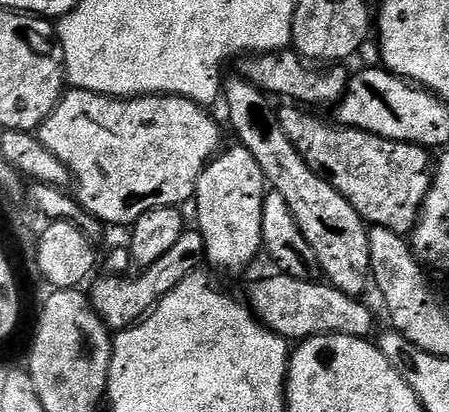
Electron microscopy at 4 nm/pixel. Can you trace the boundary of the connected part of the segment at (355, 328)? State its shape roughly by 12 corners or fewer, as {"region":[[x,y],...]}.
{"region":[[273,274],[251,289],[254,318],[287,341],[373,336],[361,298]]}

